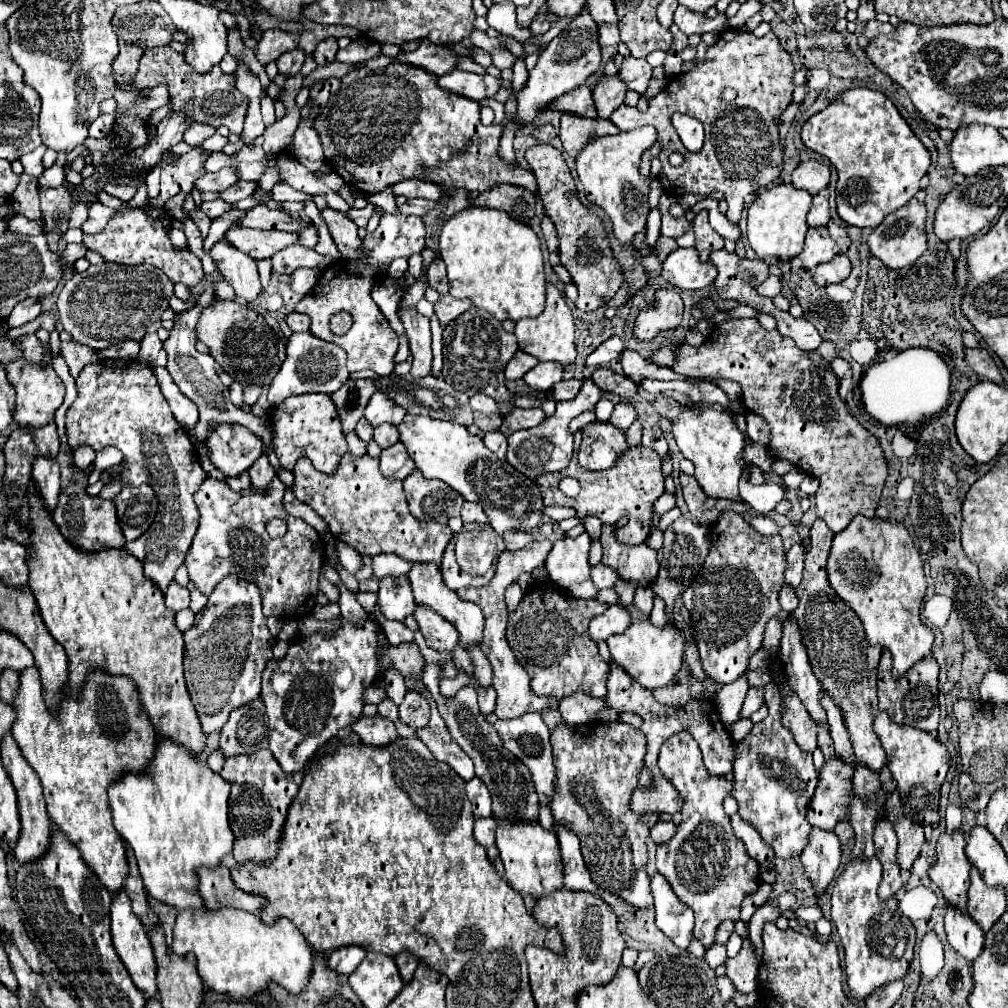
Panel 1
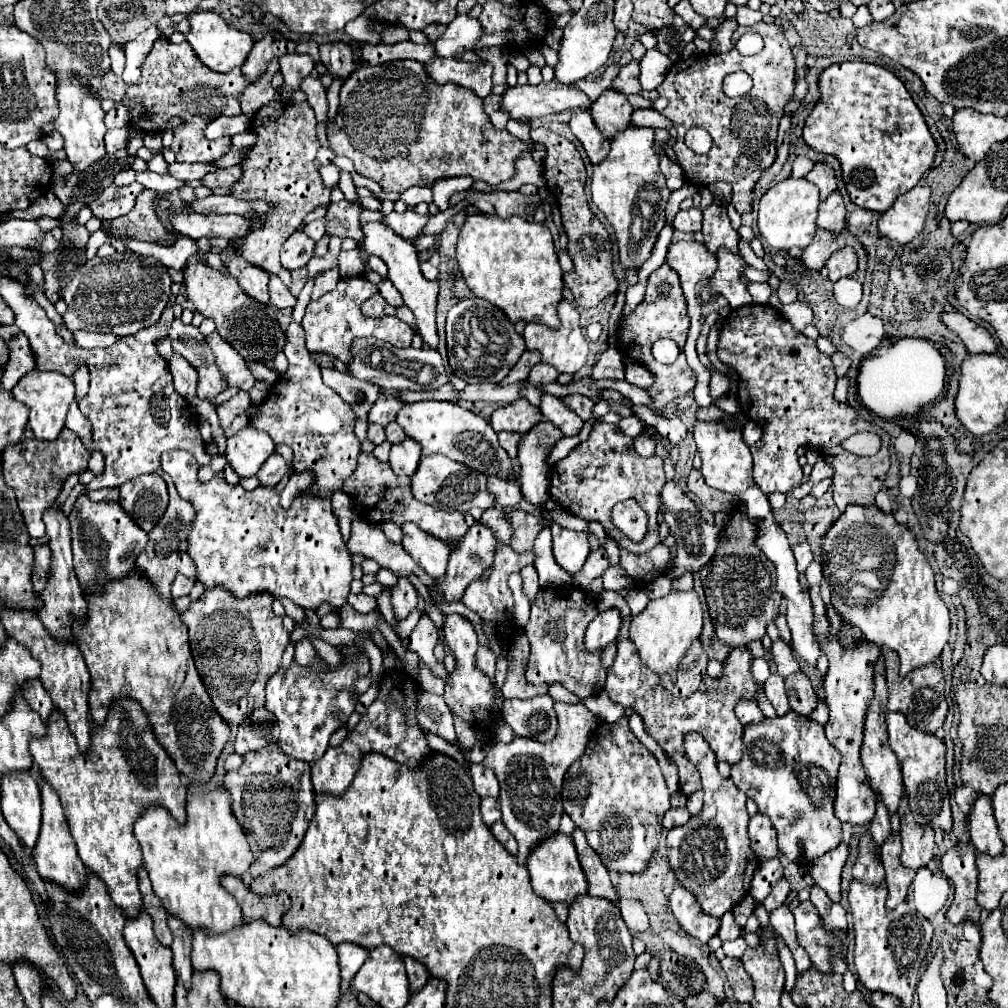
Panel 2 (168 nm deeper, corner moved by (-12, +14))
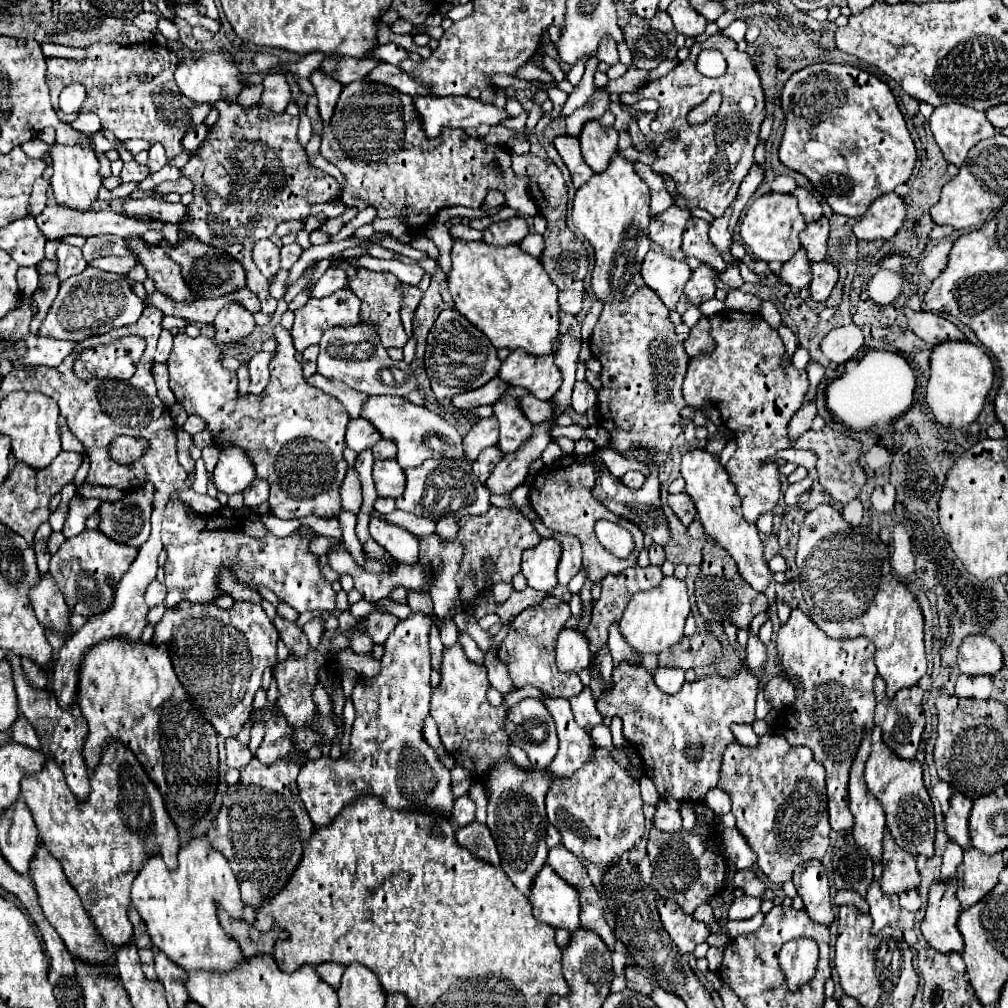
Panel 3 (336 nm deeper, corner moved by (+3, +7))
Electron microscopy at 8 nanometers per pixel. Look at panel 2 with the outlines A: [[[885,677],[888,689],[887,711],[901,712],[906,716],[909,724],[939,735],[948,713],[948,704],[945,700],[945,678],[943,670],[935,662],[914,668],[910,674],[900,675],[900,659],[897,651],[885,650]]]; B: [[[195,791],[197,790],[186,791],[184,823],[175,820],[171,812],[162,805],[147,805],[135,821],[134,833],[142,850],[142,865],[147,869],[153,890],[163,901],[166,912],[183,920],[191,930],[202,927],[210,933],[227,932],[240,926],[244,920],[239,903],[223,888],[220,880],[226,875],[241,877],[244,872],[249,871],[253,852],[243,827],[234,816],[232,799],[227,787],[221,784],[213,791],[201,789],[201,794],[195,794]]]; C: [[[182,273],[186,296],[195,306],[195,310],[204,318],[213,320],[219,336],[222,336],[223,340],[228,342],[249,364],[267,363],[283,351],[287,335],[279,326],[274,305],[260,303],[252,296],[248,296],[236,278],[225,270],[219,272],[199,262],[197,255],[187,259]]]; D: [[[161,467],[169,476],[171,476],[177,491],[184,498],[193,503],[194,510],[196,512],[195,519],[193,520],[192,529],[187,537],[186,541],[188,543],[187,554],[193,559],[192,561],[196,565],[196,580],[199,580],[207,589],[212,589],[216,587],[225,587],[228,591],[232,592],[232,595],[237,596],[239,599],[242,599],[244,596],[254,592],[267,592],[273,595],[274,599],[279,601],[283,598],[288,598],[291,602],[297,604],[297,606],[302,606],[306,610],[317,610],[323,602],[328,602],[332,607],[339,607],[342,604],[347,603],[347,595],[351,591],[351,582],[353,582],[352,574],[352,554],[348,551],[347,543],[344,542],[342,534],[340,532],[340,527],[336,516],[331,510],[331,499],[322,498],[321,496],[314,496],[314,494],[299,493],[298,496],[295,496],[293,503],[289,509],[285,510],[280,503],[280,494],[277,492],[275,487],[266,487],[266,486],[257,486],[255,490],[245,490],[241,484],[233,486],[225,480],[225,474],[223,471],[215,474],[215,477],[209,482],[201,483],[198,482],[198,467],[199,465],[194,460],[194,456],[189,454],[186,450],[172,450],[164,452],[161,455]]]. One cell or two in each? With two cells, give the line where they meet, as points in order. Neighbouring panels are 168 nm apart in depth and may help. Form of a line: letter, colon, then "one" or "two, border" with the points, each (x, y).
A: one
B: one
C: one
D: one

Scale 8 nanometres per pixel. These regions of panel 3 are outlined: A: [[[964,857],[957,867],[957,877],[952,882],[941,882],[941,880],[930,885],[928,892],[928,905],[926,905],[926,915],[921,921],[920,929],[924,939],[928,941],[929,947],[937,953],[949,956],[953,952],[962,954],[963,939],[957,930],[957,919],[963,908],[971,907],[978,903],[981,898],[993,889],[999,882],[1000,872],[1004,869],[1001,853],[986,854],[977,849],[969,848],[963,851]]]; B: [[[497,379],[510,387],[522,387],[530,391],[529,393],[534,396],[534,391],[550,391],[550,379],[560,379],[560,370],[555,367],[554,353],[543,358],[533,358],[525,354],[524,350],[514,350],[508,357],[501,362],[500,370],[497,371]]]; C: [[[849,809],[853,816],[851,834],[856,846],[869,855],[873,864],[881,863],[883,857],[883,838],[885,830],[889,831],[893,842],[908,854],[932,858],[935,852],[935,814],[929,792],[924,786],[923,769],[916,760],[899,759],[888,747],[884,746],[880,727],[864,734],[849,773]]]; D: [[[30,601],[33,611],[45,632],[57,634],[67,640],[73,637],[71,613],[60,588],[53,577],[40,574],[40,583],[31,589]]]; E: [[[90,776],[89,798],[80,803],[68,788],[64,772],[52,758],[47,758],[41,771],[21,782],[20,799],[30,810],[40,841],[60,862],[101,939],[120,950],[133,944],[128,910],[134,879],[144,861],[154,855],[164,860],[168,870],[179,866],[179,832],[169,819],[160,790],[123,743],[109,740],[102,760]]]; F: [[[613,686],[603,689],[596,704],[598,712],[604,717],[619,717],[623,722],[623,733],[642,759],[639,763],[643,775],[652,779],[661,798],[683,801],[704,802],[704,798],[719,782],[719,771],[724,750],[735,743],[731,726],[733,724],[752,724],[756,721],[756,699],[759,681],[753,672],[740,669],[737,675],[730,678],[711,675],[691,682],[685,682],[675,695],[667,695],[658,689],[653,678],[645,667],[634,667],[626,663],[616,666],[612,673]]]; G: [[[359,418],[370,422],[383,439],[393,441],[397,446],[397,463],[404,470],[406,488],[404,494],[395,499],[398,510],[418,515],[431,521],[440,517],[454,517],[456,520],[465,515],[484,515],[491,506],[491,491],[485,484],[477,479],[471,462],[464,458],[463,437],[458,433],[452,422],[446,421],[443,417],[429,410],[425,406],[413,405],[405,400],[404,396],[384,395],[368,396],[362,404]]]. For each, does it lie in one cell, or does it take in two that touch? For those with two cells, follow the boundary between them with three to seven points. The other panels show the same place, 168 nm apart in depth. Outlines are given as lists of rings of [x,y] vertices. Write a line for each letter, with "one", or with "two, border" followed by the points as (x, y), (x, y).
A: two, border (956, 879), (957, 889), (955, 894), (963, 907)
B: one
C: two, border (869, 731), (870, 751), (865, 762), (863, 776), (867, 790), (883, 809), (887, 829)
D: one
E: one
F: one
G: two, border (463, 458), (428, 458), (418, 465), (409, 466), (404, 470)

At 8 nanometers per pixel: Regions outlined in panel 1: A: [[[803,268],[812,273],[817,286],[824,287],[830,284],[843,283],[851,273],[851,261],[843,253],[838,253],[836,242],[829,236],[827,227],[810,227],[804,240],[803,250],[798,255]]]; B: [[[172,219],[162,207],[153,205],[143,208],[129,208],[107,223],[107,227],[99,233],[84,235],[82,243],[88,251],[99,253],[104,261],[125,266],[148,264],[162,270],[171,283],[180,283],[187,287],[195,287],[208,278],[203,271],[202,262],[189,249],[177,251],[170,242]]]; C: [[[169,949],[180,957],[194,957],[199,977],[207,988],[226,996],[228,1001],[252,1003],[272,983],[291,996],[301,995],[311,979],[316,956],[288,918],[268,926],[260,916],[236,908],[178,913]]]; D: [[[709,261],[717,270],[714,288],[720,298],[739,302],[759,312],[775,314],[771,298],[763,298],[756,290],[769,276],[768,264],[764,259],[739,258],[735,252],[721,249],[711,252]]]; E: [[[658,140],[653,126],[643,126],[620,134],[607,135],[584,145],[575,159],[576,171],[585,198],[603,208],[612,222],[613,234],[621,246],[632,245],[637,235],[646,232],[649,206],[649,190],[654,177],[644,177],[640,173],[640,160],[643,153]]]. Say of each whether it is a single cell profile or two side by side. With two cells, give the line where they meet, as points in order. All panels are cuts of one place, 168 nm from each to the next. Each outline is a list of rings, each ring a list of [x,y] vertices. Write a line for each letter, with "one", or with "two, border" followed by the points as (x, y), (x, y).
A: two, border (837, 252), (829, 260), (819, 263), (811, 272)
B: one
C: one
D: one
E: one

